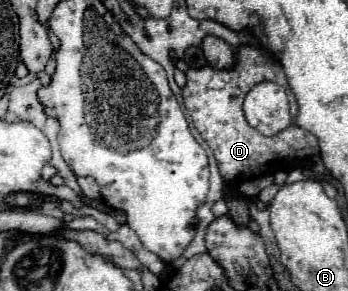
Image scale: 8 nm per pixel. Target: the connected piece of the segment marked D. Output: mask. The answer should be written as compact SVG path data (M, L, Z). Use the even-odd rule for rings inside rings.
M240 45L234 51L234 65L230 69L216 69L216 67L204 65L200 69L186 71L186 85L182 87L186 111L190 113L194 127L198 129L202 139L214 151L218 171L222 179L228 183L246 181L262 175L264 165L270 161L284 159L284 157L304 159L318 153L318 139L306 129L288 127L274 137L264 137L246 123L242 101L246 93L260 81L274 81L282 87L288 87L282 65L266 51L260 51L258 47L252 47L252 45Z

